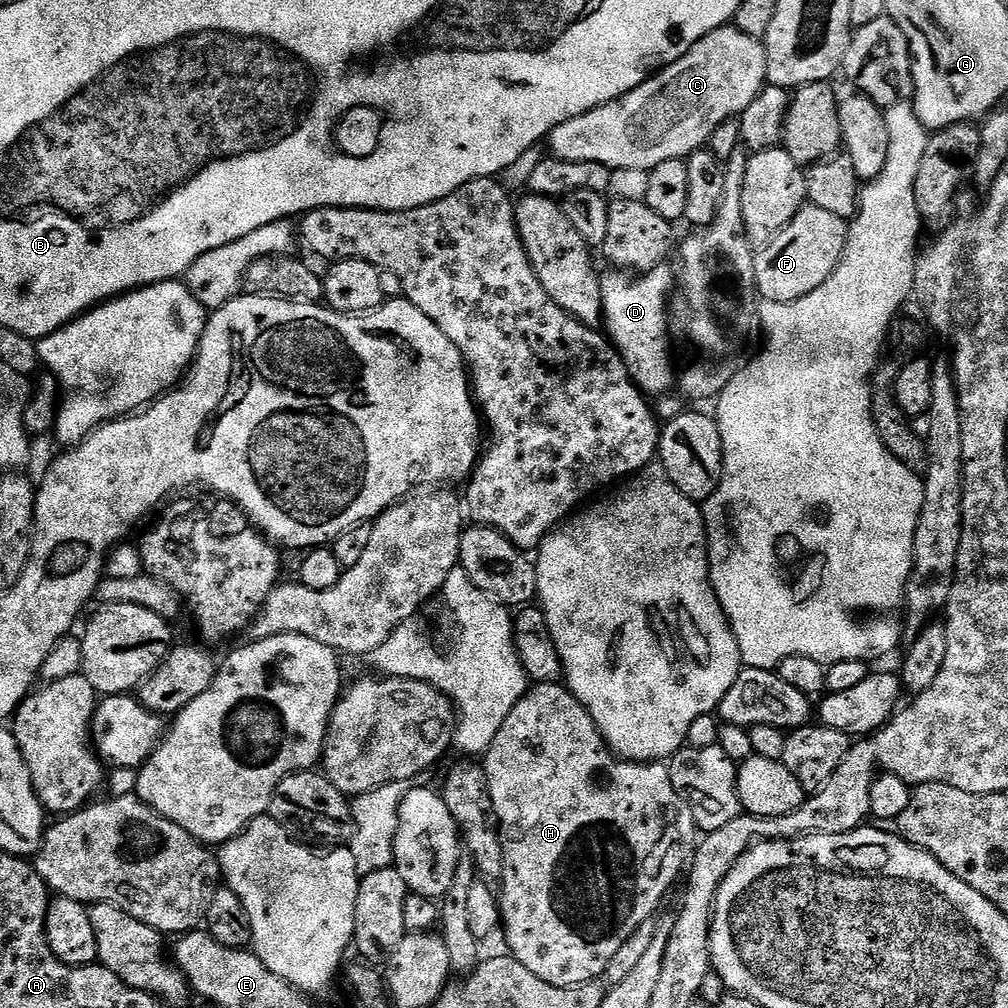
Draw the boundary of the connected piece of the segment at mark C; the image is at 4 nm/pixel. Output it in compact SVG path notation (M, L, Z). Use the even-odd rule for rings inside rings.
M734 26L719 28L718 30L714 30L710 34L703 36L689 52L682 54L682 58L678 58L678 62L668 64L664 68L661 68L659 72L649 76L643 84L639 84L634 90L630 90L627 94L620 97L619 100L611 100L609 104L598 106L594 110L590 110L578 118L570 118L570 122L562 122L562 126L555 128L551 134L551 155L558 160L604 164L607 168L613 170L617 168L643 168L645 170L651 170L667 160L684 160L691 156L693 152L701 151L701 149L707 145L710 137L714 134L714 130L718 130L718 126L722 126L722 122L739 117L740 113L746 110L746 106L750 106L750 102L754 102L754 98L758 98L758 94L766 86L767 79L768 59L764 53L763 43L754 38L750 38L748 34L742 34Z

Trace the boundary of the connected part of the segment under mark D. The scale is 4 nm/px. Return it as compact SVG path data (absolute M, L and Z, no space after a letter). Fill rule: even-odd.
M661 266L650 270L649 272L637 275L633 278L631 275L625 274L619 270L609 271L609 276L606 274L600 276L600 293L602 294L602 306L604 311L602 313L603 323L606 325L608 323L608 329L606 329L607 335L610 337L611 343L614 345L617 352L620 353L622 359L624 359L624 365L628 367L628 375L632 378L632 383L640 389L641 393L645 397L653 398L652 396L660 396L663 392L673 391L674 388L674 372L672 376L672 352L668 349L668 328L670 332L670 299L668 300L668 295L674 292L674 272L668 269L668 266Z

